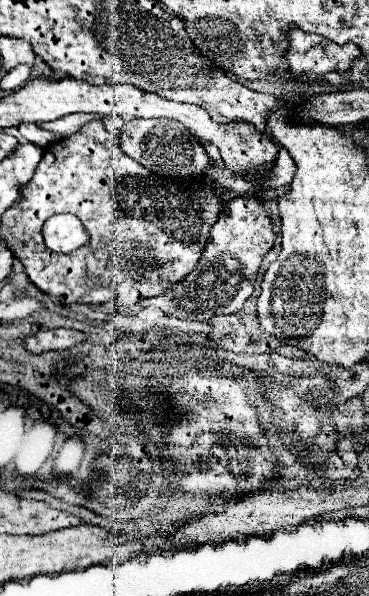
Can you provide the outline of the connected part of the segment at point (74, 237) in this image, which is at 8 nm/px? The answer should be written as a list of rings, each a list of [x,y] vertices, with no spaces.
[[[72,214],[51,216],[43,225],[43,237],[49,250],[61,254],[71,253],[89,242],[89,234],[85,232],[83,224],[77,222],[77,217]]]

